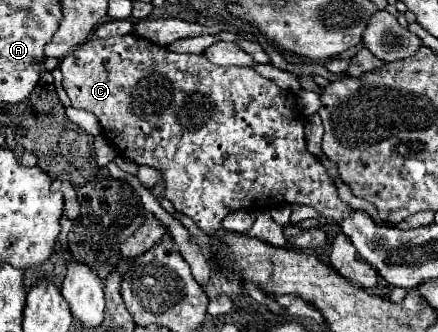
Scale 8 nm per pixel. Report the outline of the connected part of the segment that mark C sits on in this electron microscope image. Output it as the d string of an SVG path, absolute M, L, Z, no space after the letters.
M126 35L126 37L108 37L108 39L90 39L80 49L76 47L66 55L60 63L60 71L64 75L62 85L68 93L72 105L82 111L90 111L98 117L102 131L106 139L116 147L118 153L122 153L126 159L134 161L136 165L152 165L162 171L166 181L166 199L174 203L174 207L194 219L202 231L208 235L216 235L222 229L222 219L238 209L260 209L260 207L272 207L278 203L300 203L314 207L322 217L332 219L334 223L340 223L346 215L352 215L354 209L348 203L342 203L338 197L338 189L334 181L328 177L326 169L318 163L318 159L306 149L306 137L304 137L304 115L298 111L298 97L292 91L282 91L278 85L274 85L270 79L258 75L252 67L216 67L212 65L204 55L180 55L174 51L168 51L168 47L160 47L144 37L138 35Z

